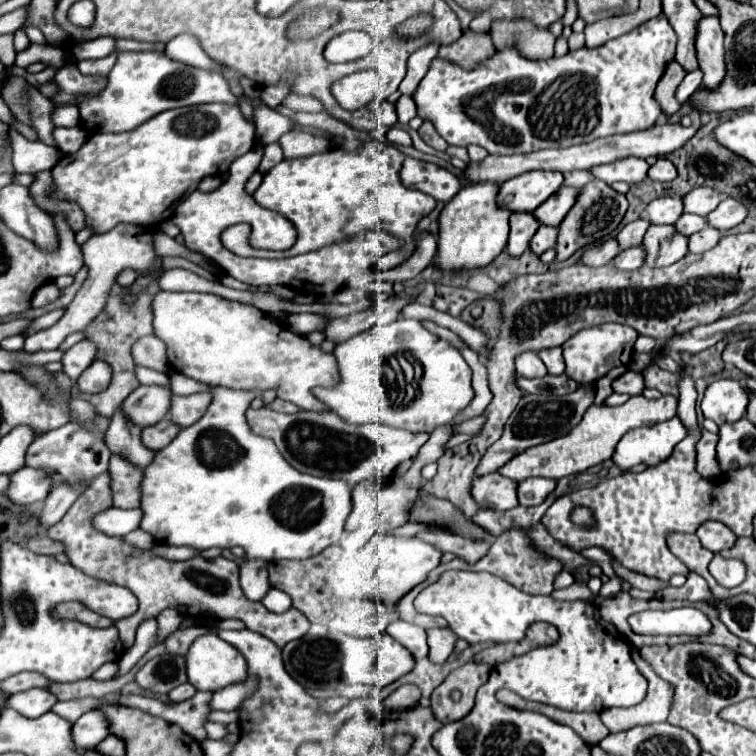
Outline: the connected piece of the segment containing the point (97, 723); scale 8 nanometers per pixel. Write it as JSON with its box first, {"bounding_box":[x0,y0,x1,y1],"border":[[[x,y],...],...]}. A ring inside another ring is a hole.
{"bounding_box":[72,712,108,748],"border":[[[86,712],[72,724],[72,738],[78,748],[94,748],[108,736],[108,720],[102,712]]]}

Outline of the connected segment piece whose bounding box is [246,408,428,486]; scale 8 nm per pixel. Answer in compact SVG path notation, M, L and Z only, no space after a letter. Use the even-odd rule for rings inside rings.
M270 408L252 410L246 412L250 428L260 434L274 440L280 454L300 472L312 474L312 476L324 476L324 478L344 478L350 486L370 478L388 478L394 468L412 458L420 446L428 440L428 434L412 434L406 430L390 428L384 424L346 424L340 420L334 412L312 412L312 410L300 410L296 414L280 414Z

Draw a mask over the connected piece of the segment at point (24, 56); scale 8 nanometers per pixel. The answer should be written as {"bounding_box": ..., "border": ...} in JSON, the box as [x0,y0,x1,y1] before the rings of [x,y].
{"bounding_box":[15,44,64,68],"border":[[[30,44],[30,48],[16,54],[15,65],[20,68],[26,68],[34,62],[42,62],[46,66],[60,68],[64,64],[64,50],[52,44]]]}

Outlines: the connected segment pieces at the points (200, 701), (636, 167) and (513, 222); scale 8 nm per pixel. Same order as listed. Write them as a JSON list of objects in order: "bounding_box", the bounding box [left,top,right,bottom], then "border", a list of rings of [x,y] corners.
[{"bounding_box":[118,692,212,742],"border":[[[196,692],[190,700],[184,700],[180,704],[164,704],[156,698],[128,694],[128,696],[120,696],[118,702],[122,706],[130,706],[130,708],[148,712],[150,716],[160,716],[160,718],[168,720],[170,724],[178,724],[184,732],[188,732],[192,738],[202,742],[206,738],[206,732],[202,726],[210,712],[210,708],[208,708],[210,696],[212,696],[210,692]]]},{"bounding_box":[590,156,648,184],"border":[[[628,156],[624,160],[616,160],[606,166],[600,164],[600,166],[592,168],[590,174],[594,174],[594,178],[598,178],[598,180],[608,180],[608,184],[612,184],[616,180],[636,184],[646,178],[646,170],[648,170],[648,162],[644,158]]]},{"bounding_box":[506,212,538,256],"border":[[[518,212],[510,216],[510,234],[508,234],[508,244],[506,252],[510,256],[522,256],[524,250],[528,248],[534,232],[538,230],[538,220],[532,216],[532,212]]]}]

